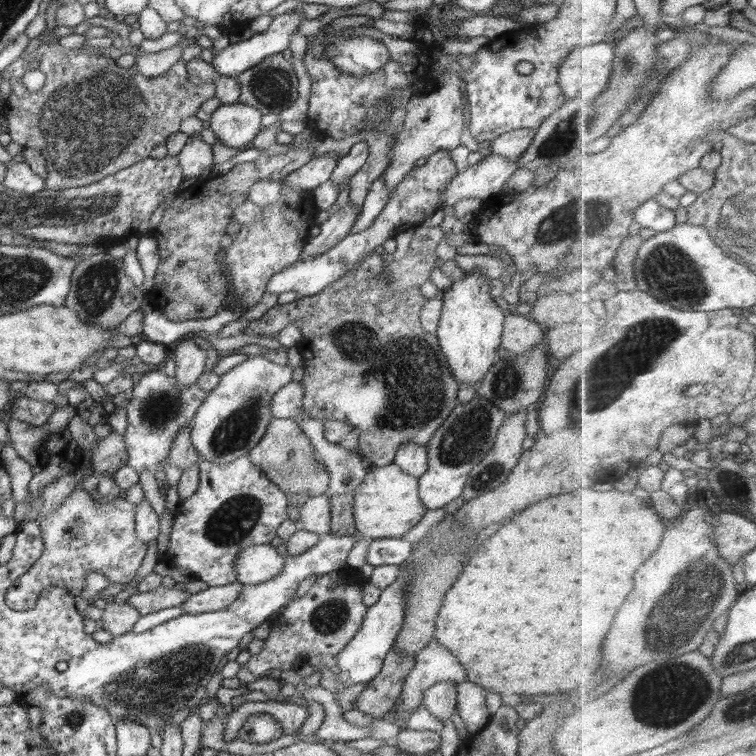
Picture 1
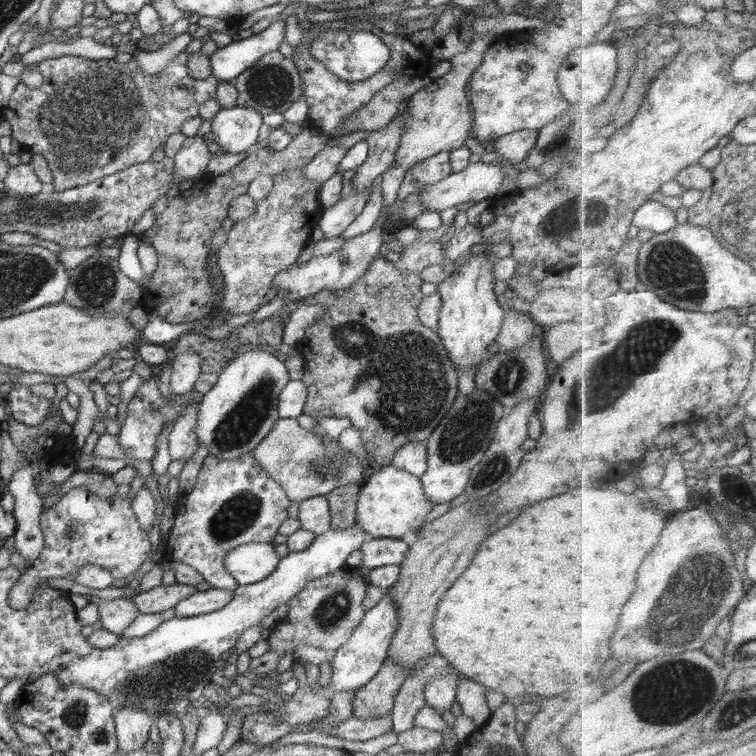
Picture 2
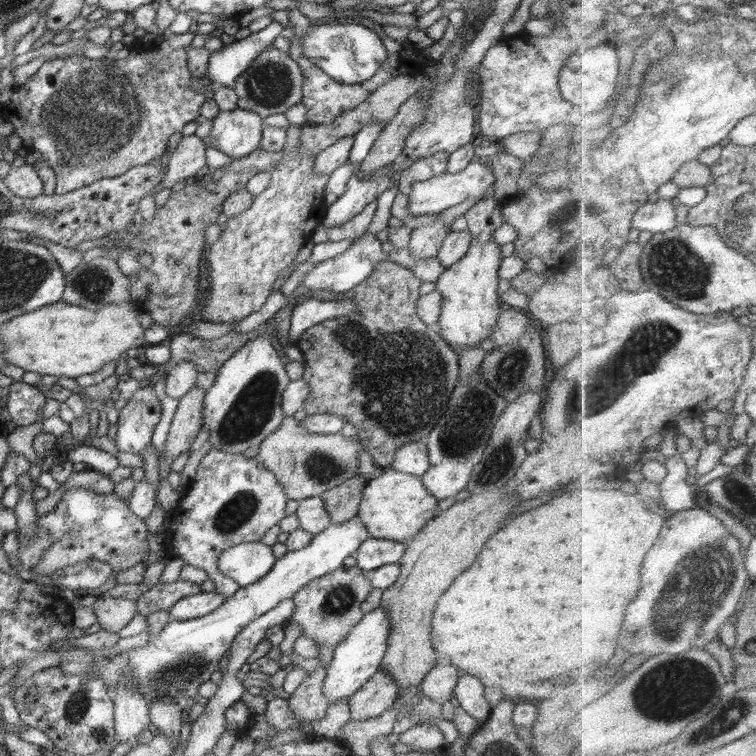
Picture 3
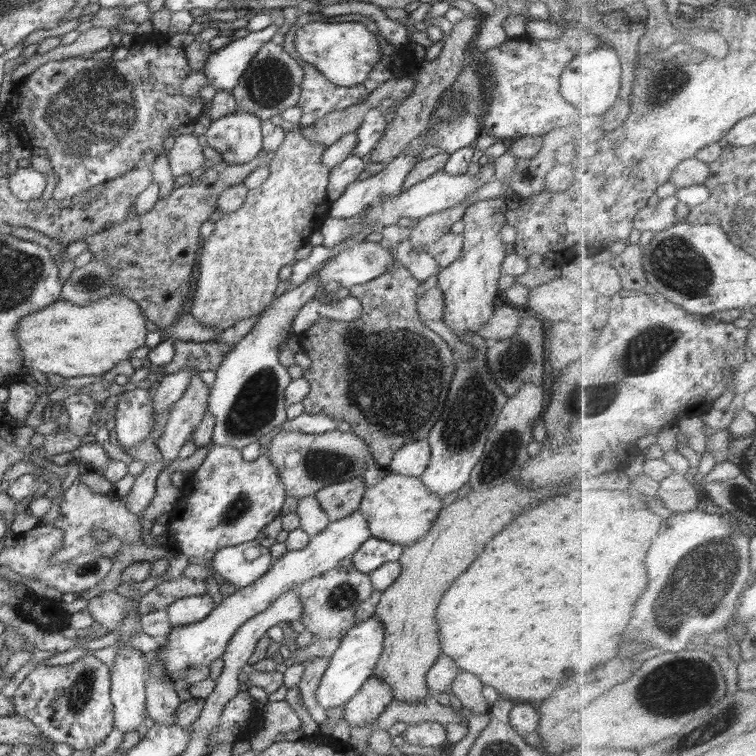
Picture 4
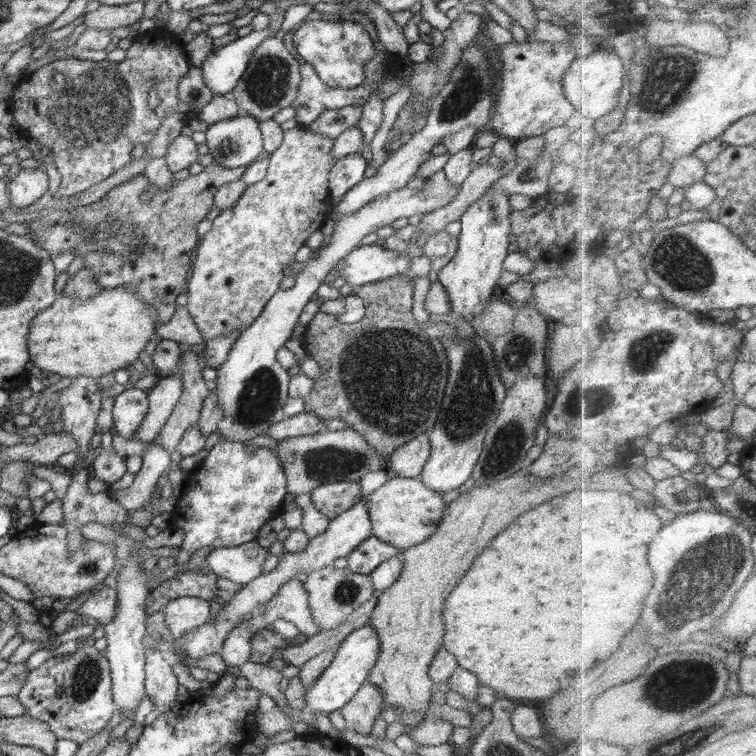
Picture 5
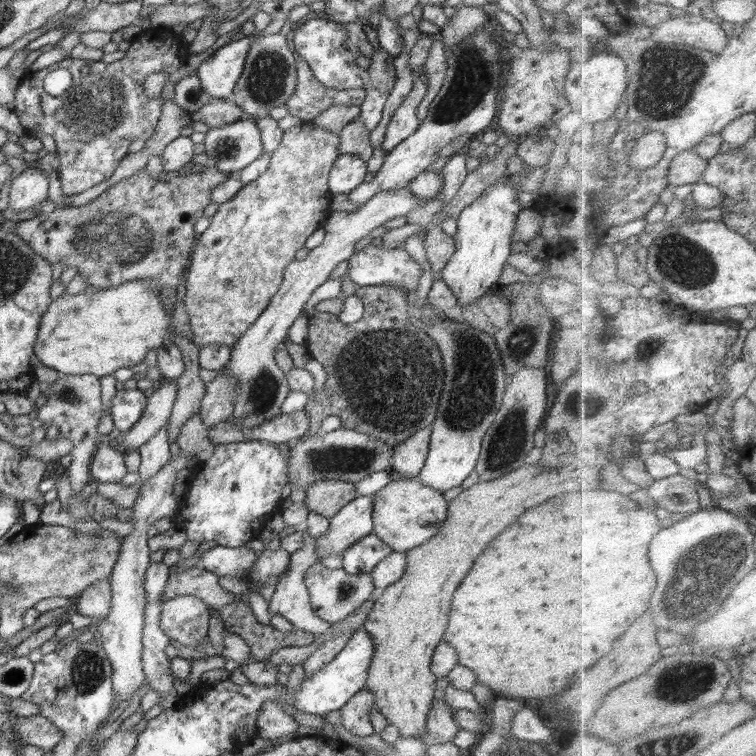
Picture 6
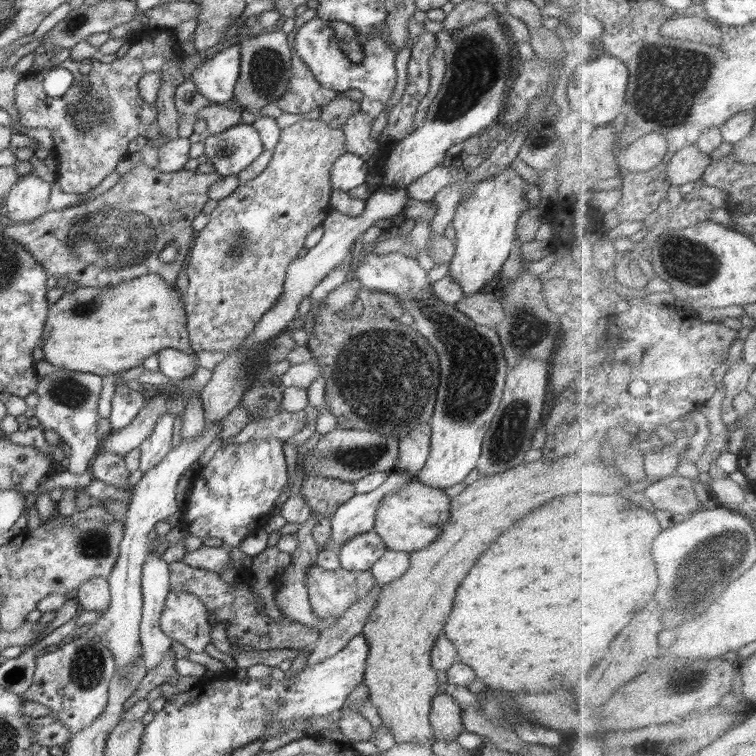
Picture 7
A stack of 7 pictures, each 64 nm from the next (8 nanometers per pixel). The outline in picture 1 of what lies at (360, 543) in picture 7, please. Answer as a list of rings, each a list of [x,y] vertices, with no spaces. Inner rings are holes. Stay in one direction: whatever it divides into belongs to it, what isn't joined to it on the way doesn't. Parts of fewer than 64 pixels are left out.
[[[405,538],[371,539],[367,552],[367,563],[372,566],[401,565],[412,556],[416,544]]]

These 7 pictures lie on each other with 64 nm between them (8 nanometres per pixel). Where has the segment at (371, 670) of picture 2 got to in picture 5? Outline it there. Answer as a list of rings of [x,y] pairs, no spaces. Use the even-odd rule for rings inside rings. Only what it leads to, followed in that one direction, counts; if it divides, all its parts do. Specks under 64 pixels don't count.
[[[367,623],[363,627],[354,629],[342,642],[330,666],[322,672],[315,683],[306,688],[304,700],[315,712],[330,713],[342,708],[368,681],[372,667],[376,664],[381,642],[374,627]]]

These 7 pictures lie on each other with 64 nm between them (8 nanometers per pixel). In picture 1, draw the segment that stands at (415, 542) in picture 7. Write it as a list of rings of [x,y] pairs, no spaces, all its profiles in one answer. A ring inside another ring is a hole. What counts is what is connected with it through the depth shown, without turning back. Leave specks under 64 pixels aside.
[[[396,464],[387,466],[372,466],[364,477],[364,480],[353,490],[353,517],[357,532],[364,538],[371,539],[400,539],[414,528],[420,519],[428,511],[419,499],[418,479],[402,472]]]

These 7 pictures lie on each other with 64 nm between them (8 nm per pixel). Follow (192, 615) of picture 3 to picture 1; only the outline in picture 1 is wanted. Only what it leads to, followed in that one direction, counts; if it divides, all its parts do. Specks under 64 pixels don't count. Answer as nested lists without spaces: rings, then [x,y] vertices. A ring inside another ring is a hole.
[[[236,580],[232,584],[221,587],[211,586],[198,593],[190,594],[188,600],[182,604],[184,614],[222,611],[238,599],[245,587],[245,584]]]

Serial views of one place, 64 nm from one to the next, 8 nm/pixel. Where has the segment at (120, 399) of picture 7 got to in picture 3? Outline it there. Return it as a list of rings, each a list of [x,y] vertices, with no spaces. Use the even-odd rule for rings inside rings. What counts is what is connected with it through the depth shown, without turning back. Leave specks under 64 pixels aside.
[[[150,386],[139,388],[118,411],[115,441],[119,451],[141,455],[150,445],[162,405]]]

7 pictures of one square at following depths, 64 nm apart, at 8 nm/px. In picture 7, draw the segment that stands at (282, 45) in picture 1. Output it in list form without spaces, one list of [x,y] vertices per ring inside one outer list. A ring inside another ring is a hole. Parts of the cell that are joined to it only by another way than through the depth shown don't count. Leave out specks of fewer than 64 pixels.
[[[236,43],[199,63],[190,73],[198,90],[214,104],[228,104],[241,69],[241,44]]]

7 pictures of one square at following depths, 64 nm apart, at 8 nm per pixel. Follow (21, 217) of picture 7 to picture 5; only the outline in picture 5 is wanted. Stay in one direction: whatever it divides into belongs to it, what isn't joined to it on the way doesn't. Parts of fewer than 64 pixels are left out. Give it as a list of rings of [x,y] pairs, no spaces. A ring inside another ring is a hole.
[[[21,168],[8,184],[12,204],[16,208],[34,204],[49,189],[49,176],[41,169]]]

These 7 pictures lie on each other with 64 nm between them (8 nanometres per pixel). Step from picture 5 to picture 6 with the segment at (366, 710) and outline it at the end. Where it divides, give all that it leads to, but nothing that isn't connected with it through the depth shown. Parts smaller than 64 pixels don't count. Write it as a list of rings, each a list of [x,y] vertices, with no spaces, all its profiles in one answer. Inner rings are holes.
[[[364,687],[340,709],[342,725],[356,736],[370,736],[375,732],[371,723],[373,708],[376,708],[374,693]]]

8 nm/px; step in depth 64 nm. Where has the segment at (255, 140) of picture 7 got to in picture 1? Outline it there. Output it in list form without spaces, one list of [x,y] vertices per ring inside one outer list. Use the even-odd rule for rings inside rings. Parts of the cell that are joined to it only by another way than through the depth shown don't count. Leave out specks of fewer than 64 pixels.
[[[222,103],[211,115],[210,129],[220,143],[244,150],[262,130],[262,115],[257,108],[242,103]]]

